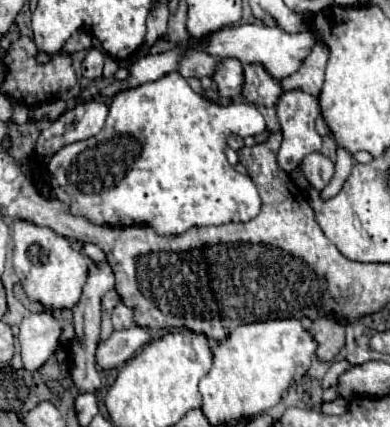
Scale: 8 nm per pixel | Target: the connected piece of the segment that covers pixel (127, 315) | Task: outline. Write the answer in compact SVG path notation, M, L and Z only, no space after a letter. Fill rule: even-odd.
M117 303L117 307L113 309L113 317L111 319L114 330L121 330L123 327L125 327L125 329L133 327L133 325L135 325L133 313L135 313L135 311L133 311L131 307L127 307L127 305L123 305L123 303Z

